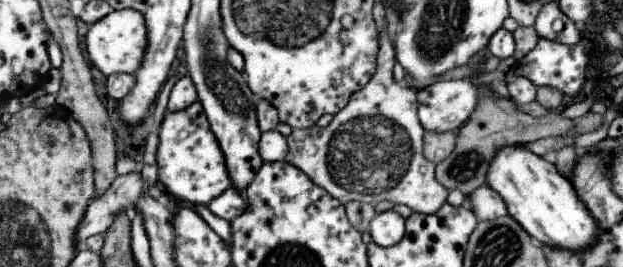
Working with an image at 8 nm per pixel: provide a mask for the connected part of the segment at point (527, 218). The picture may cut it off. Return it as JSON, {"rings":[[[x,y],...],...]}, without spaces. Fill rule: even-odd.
{"rings":[[[503,145],[496,150],[488,166],[486,184],[501,195],[511,215],[543,246],[580,251],[596,243],[596,219],[575,192],[573,185],[554,164],[538,156],[525,145]]]}

